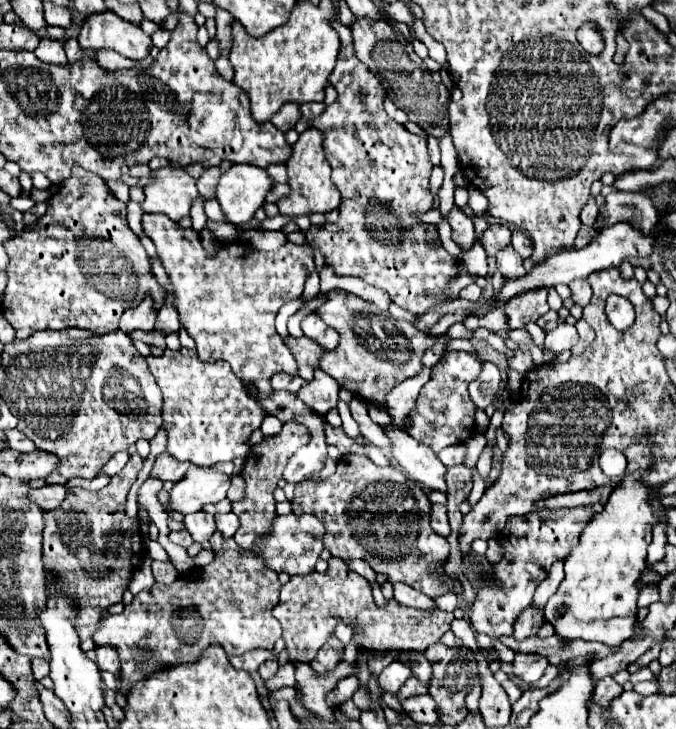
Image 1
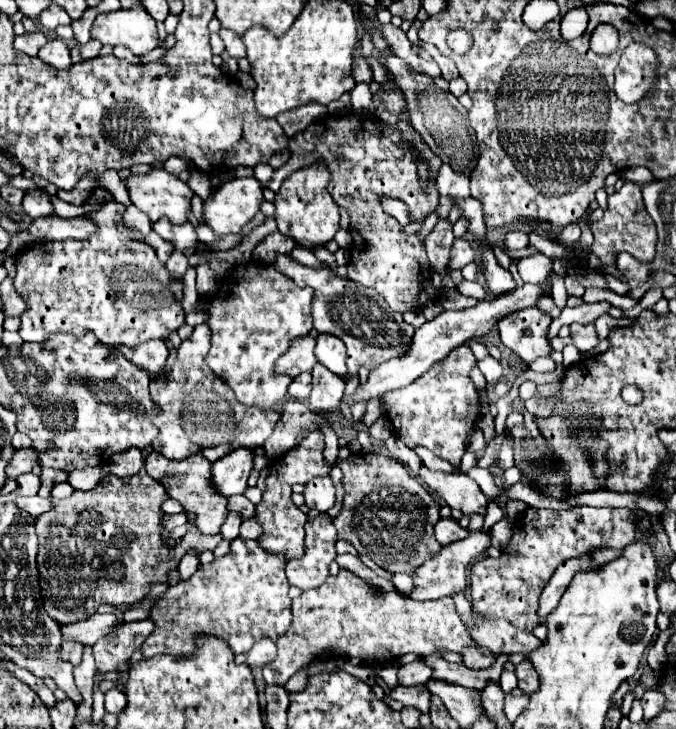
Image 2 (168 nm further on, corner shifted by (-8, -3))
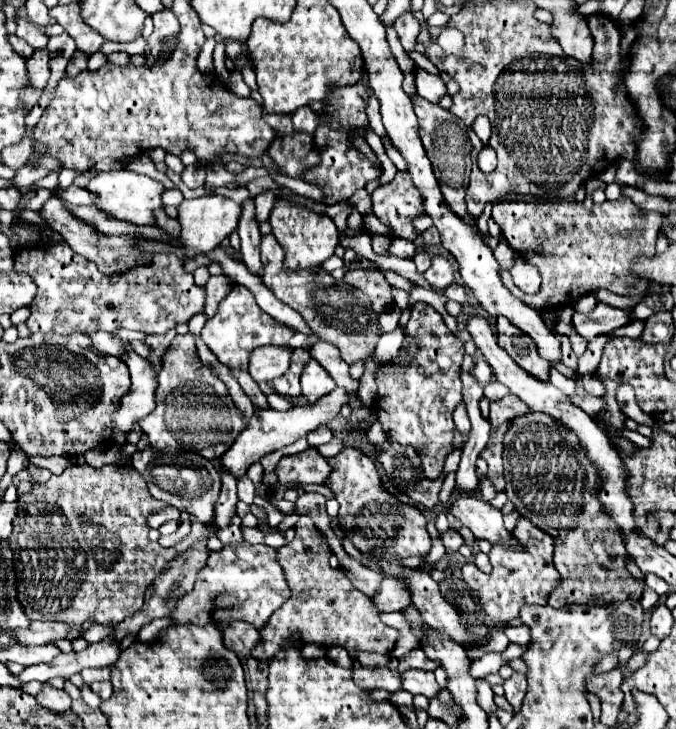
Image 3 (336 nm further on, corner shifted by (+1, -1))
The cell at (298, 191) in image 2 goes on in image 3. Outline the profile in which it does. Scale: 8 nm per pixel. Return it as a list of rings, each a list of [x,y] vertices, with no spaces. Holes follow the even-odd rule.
[[[277,195],[275,205],[271,209],[269,223],[271,223],[273,235],[277,237],[279,245],[285,251],[287,269],[305,269],[305,267],[321,265],[325,259],[333,255],[339,243],[339,231],[329,215],[317,213],[299,201],[287,199],[285,195]]]

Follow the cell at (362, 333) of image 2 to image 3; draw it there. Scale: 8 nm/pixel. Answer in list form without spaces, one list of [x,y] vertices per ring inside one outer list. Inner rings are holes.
[[[271,235],[261,237],[261,263],[261,281],[273,291],[277,299],[293,307],[305,319],[305,323],[311,327],[311,333],[339,347],[345,363],[351,365],[375,353],[375,345],[383,331],[379,327],[379,313],[375,313],[371,299],[363,291],[343,283],[341,279],[335,279],[325,269],[319,269],[319,273],[313,273],[311,269],[287,271],[285,253]]]

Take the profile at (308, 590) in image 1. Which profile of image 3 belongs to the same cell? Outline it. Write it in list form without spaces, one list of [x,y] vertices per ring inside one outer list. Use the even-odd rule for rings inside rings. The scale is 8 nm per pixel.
[[[303,515],[295,525],[295,539],[279,549],[279,565],[285,571],[291,597],[271,615],[267,629],[259,633],[261,641],[251,655],[257,661],[269,663],[277,653],[291,645],[293,633],[299,633],[303,643],[343,647],[351,657],[357,653],[389,653],[399,631],[381,623],[373,599],[355,589],[343,569],[333,569],[329,565],[331,551],[315,547],[319,537],[313,535],[313,529],[313,521]]]

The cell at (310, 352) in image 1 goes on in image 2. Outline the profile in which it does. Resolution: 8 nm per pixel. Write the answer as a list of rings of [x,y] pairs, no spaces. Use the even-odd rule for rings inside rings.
[[[302,337],[292,343],[288,353],[276,361],[276,375],[288,375],[288,377],[298,377],[304,371],[310,371],[318,361],[314,357],[314,347],[316,339]]]

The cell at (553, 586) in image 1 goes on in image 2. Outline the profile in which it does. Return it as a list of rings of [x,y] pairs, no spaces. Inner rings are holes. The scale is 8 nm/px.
[[[600,548],[591,555],[592,565],[602,566],[603,564],[615,559],[620,555],[622,550],[611,548]]]

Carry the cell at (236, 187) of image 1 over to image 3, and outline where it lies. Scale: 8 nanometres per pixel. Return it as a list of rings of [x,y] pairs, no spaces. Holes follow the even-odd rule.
[[[209,195],[183,201],[177,209],[181,223],[181,241],[187,247],[187,257],[195,257],[195,253],[215,249],[225,237],[229,237],[237,229],[237,221],[241,217],[241,205],[223,195]]]

